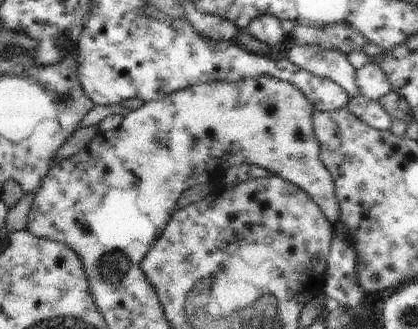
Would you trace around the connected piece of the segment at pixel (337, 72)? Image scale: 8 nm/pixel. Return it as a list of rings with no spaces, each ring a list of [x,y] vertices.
[[[304,45],[293,47],[288,60],[312,75],[337,83],[351,98],[361,95],[355,78],[357,69],[348,62],[347,54],[320,45]]]

